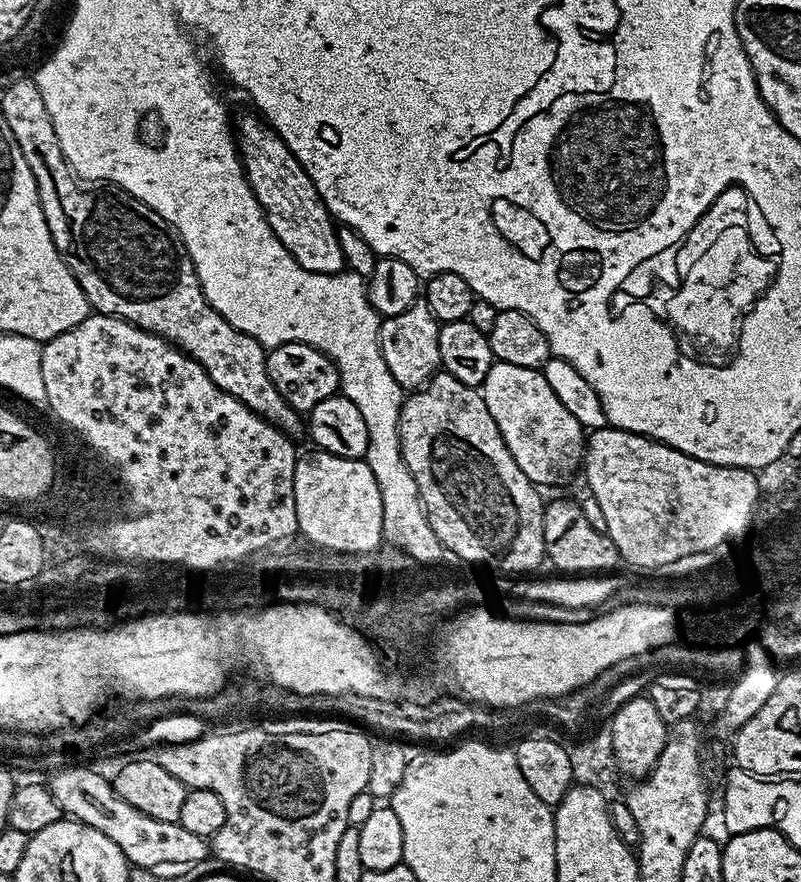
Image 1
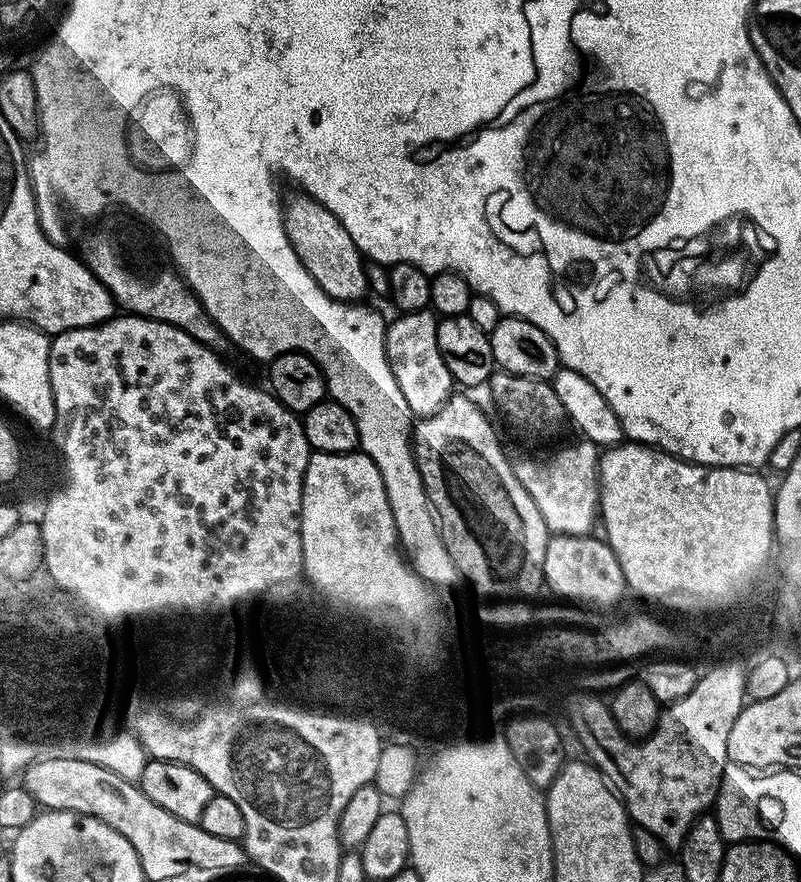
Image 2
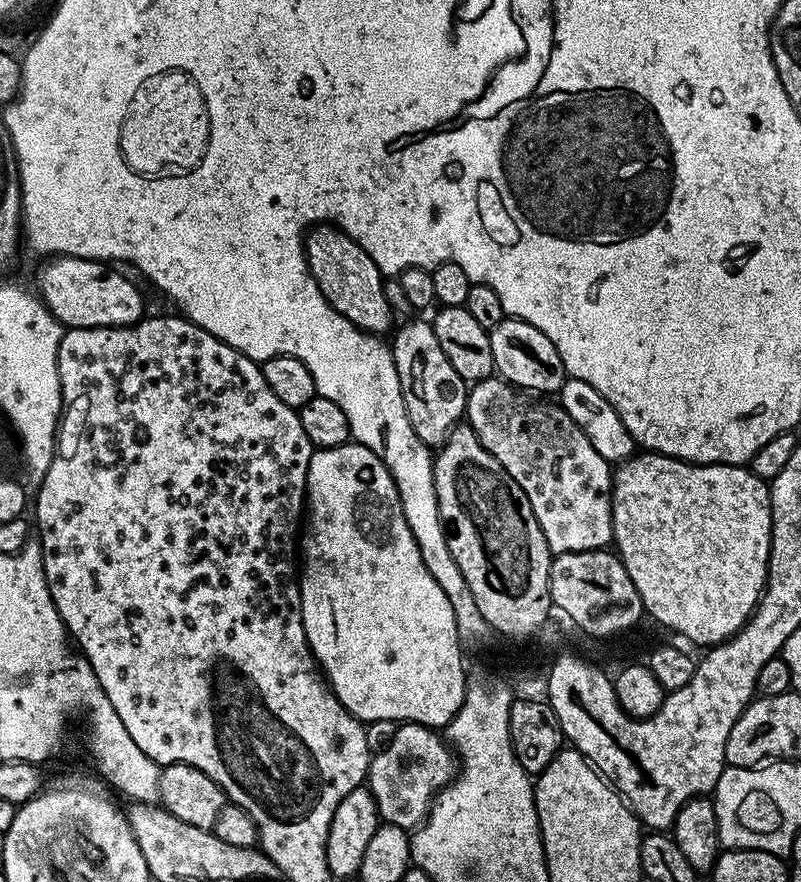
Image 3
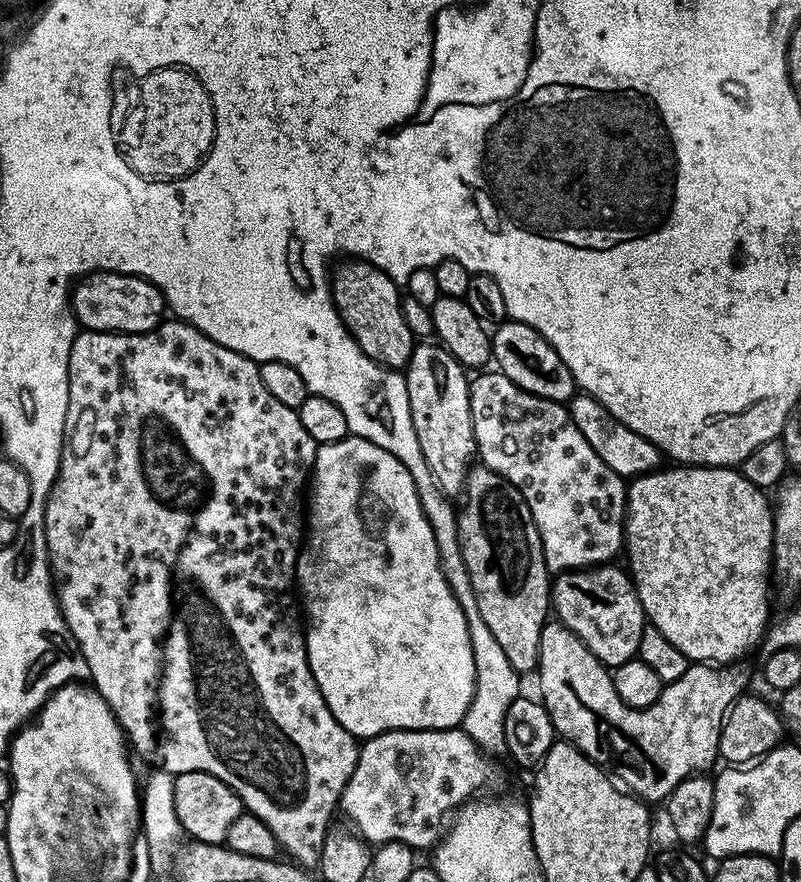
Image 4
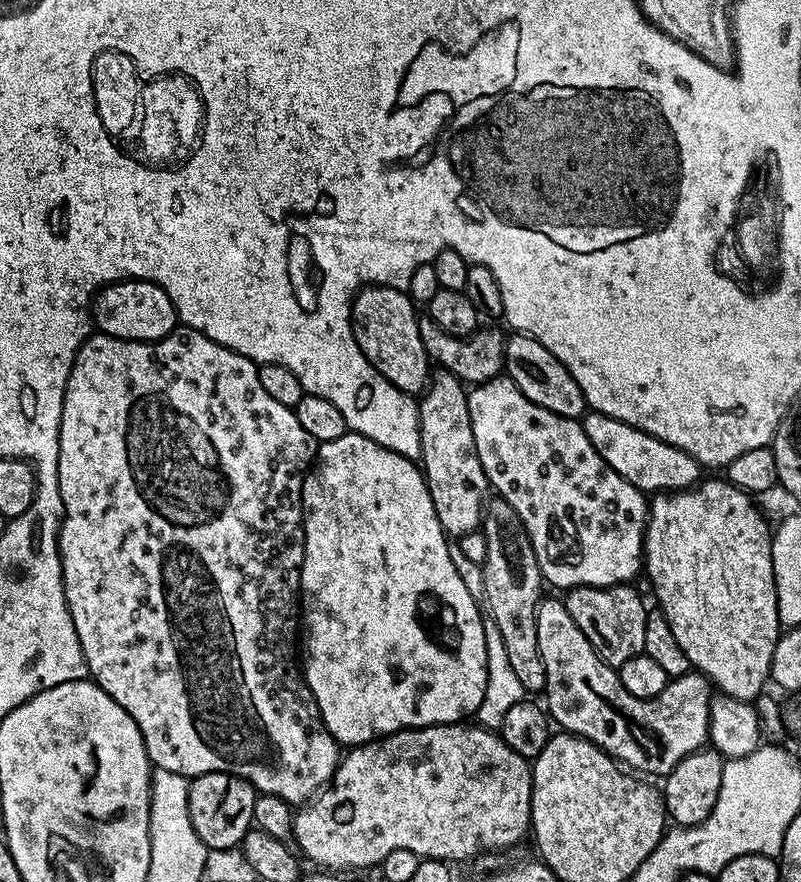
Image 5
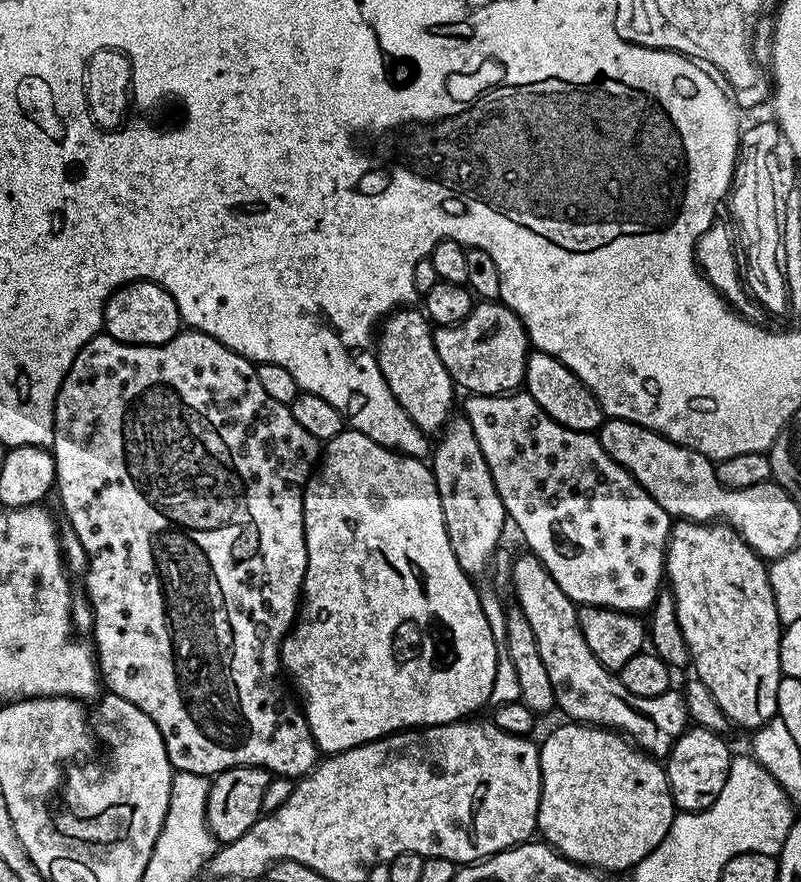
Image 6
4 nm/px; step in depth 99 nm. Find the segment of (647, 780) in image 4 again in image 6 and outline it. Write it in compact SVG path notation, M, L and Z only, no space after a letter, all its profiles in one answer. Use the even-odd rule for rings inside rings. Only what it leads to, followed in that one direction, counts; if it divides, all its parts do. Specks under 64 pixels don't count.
M523 554L512 564L512 588L516 591L515 603L522 610L526 622L530 622L530 630L534 630L534 638L538 638L538 654L542 654L542 663L550 673L550 686L554 686L556 708L564 711L569 721L590 724L601 728L611 728L623 734L637 748L653 758L667 757L674 742L689 727L688 706L679 691L669 690L654 698L638 698L638 694L630 694L626 686L622 686L619 675L613 669L602 666L598 658L586 646L586 638L578 626L578 608L572 599L562 594L562 586L550 578L546 566L537 556Z

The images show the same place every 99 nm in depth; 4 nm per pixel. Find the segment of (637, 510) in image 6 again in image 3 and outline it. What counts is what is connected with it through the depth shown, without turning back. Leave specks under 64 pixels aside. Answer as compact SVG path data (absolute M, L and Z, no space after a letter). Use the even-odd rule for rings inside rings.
M503 378L477 380L468 390L466 422L474 430L478 442L482 442L482 446L486 446L486 450L498 458L502 470L506 470L506 474L510 474L510 478L522 486L530 502L530 510L534 510L534 518L538 518L538 526L542 526L549 552L559 554L607 549L613 543L613 469L609 461L604 460L602 454L594 450L594 446L590 446L590 438L578 430L574 418L570 418L570 414L566 414L559 403L547 404L544 400L547 399L522 394L521 389Z

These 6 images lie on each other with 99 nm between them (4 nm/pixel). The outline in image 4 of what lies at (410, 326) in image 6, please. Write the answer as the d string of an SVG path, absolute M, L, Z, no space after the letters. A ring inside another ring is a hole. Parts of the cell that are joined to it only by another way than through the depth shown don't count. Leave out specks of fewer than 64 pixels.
M348 258L336 269L331 269L332 300L337 314L342 318L347 335L353 336L358 346L370 359L389 370L403 370L414 347L414 337L406 318L402 318L401 289L373 264L359 258Z

